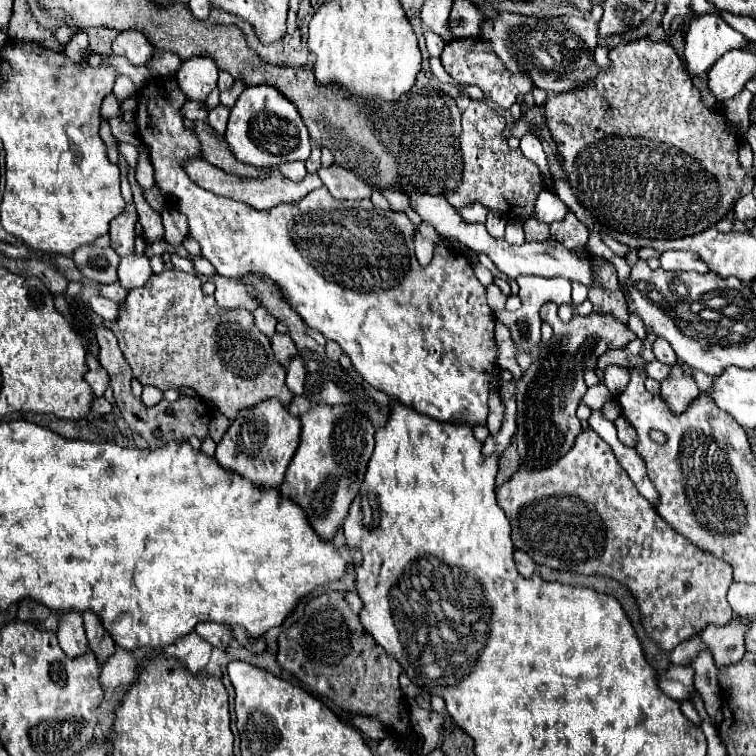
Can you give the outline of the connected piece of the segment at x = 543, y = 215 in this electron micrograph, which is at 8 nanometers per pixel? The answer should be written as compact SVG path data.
M544 189L540 195L538 195L538 201L536 201L536 219L538 221L544 221L544 223L554 223L554 221L562 221L564 215L566 215L568 205L564 205L556 193L552 193L550 189Z

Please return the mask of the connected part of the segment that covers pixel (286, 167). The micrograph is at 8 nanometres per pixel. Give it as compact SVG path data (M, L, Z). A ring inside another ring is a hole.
M300 161L282 163L278 169L280 169L280 173L282 173L286 179L292 179L292 181L300 181L300 179L306 175L306 167L304 167L304 163L300 163Z

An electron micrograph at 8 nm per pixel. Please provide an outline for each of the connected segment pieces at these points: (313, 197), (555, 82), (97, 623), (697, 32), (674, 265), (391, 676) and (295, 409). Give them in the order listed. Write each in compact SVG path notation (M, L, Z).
M162 77L158 81L156 79L150 79L148 85L140 91L138 95L138 107L136 107L136 127L138 127L138 135L140 139L144 141L144 145L148 147L148 153L150 153L150 161L152 161L152 167L154 167L154 181L156 181L156 187L160 189L162 195L170 197L174 201L176 197L176 207L182 215L186 215L188 219L188 235L194 237L194 241L198 241L200 245L200 253L216 267L216 273L218 275L224 275L224 277L230 277L230 279L246 279L250 275L258 275L258 277L270 277L282 297L286 297L286 301L290 303L290 307L302 317L302 321L320 331L326 339L332 339L336 341L344 355L350 357L354 369L362 375L362 379L366 383L370 383L374 389L378 391L384 391L386 395L390 395L392 399L428 415L428 417L436 417L438 421L448 421L448 423L468 423L468 425L476 425L476 423L486 423L486 417L488 417L488 389L490 387L496 387L498 389L498 377L492 373L494 367L496 367L496 341L494 341L494 313L492 309L488 307L486 303L486 287L474 277L474 271L472 271L472 265L468 261L466 255L462 255L460 251L456 249L450 249L450 247L444 247L440 245L436 251L434 251L434 259L428 267L422 267L418 265L416 257L414 257L414 245L412 245L412 235L414 235L414 223L404 215L404 213L396 213L396 211L382 211L378 207L372 205L370 199L360 199L360 201L338 201L330 195L330 191L326 187L320 187L320 189L314 189L312 193L308 193L304 199L300 201L294 201L294 203L282 203L282 205L276 205L268 211L258 211L250 205L244 205L240 201L234 201L230 197L220 197L220 195L214 195L206 189L200 189L194 181L190 181L190 177L186 175L184 171L184 163L192 161L192 159L198 159L200 153L202 153L202 147L200 147L200 141L198 137L194 135L192 129L186 129L184 127L184 117L180 113L182 105L186 103L186 95L182 93L182 89L178 87L176 83L176 77Z
M602 5L592 7L592 15L586 19L564 17L524 17L514 13L500 13L498 19L488 19L482 25L482 39L494 45L494 51L512 73L526 73L536 87L550 95L572 91L578 85L588 83L598 73L598 65L592 57L596 47L596 29L602 17Z
M84 611L84 629L86 629L86 635L88 635L88 647L94 649L98 661L104 663L116 651L114 639L104 629L100 617L94 615L92 611Z
M718 13L690 19L686 35L686 67L692 77L706 73L722 53L746 47L744 35L734 31Z
M662 251L660 255L662 269L666 271L698 271L698 273L708 273L708 265L692 251Z
M330 591L330 593L326 593L326 595L320 595L320 597L316 597L316 599L310 599L310 603L306 605L306 611L304 611L304 617L302 617L296 625L292 625L290 629L282 631L282 635L280 635L280 639L278 639L278 643L280 643L280 649L278 649L278 663L280 663L280 667L288 669L294 677L298 677L310 691L314 691L316 695L320 695L320 697L324 697L324 699L334 701L340 709L344 709L344 711L348 711L348 713L370 713L370 715L366 715L366 717L378 717L386 727L394 727L394 731L396 731L398 737L404 735L406 731L410 731L410 735L412 735L412 729L408 729L408 713L406 713L404 693L402 693L402 689L400 689L400 685L398 685L398 677L400 677L400 673L402 673L402 667L400 667L400 663L398 663L392 655L386 655L386 653L384 653L384 649L370 637L370 633L366 633L366 629L364 629L362 623L360 623L360 609L362 609L362 599L360 599L356 593L350 593L350 591L348 591L348 593Z
M294 395L294 399L290 401L288 405L288 411L296 417L300 417L302 413L306 413L306 409L310 409L310 401L306 401L306 397L300 397L300 395Z

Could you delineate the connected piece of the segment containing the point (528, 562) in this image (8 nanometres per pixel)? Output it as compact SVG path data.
M514 551L514 563L516 563L516 569L522 577L530 577L536 571L536 563L522 551Z

